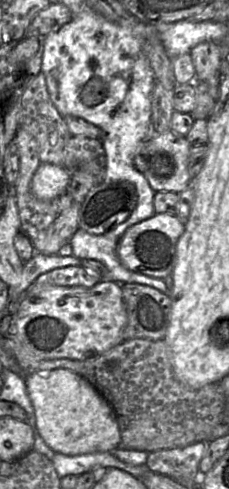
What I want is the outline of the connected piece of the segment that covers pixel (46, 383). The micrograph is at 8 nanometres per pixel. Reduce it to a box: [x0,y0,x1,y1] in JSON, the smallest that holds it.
[24,368,120,456]

